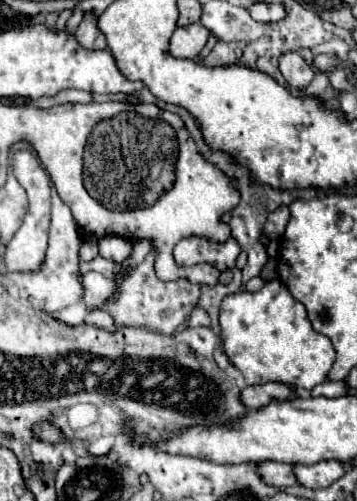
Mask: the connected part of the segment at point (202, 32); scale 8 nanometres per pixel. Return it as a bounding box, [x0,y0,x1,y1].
[169,22,209,58]

